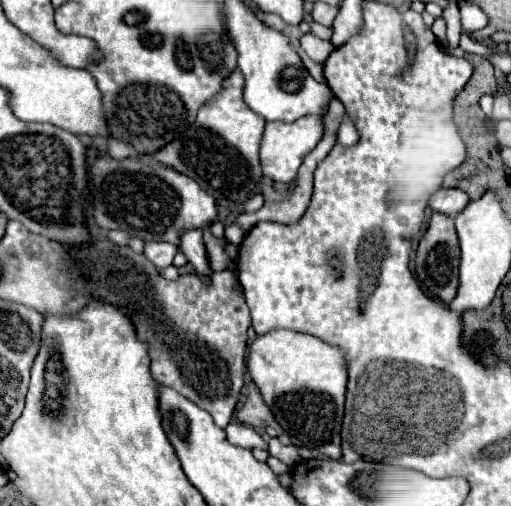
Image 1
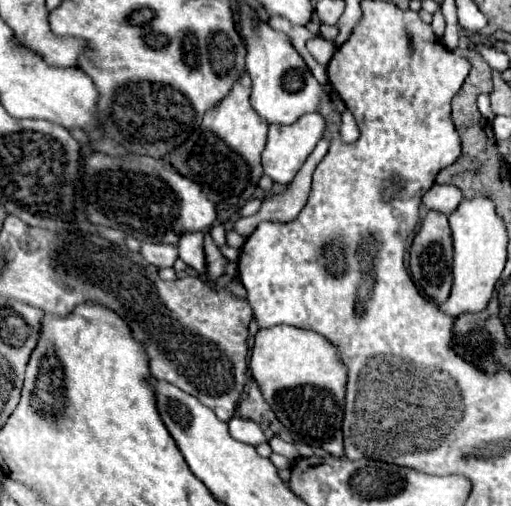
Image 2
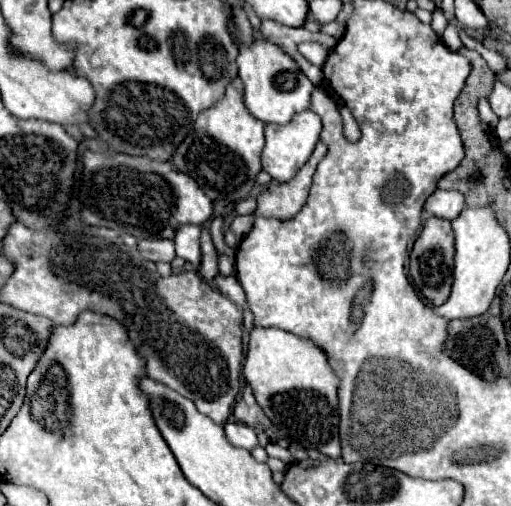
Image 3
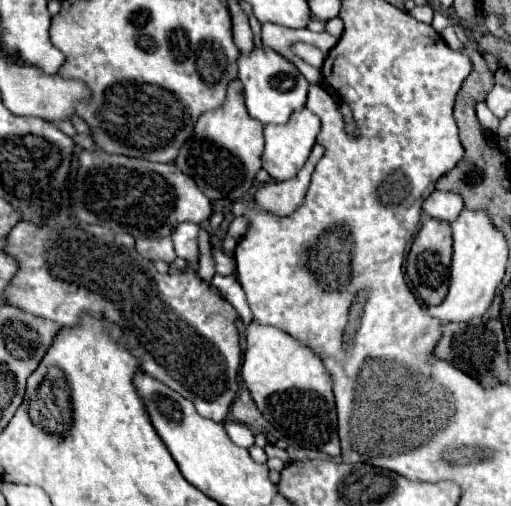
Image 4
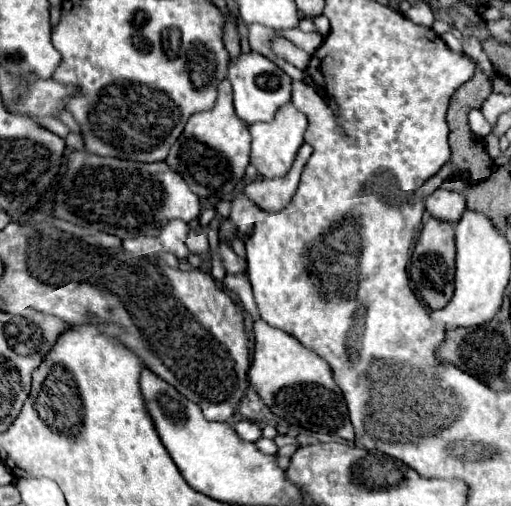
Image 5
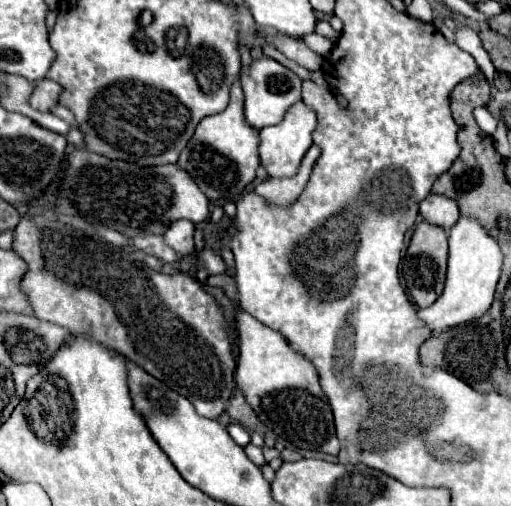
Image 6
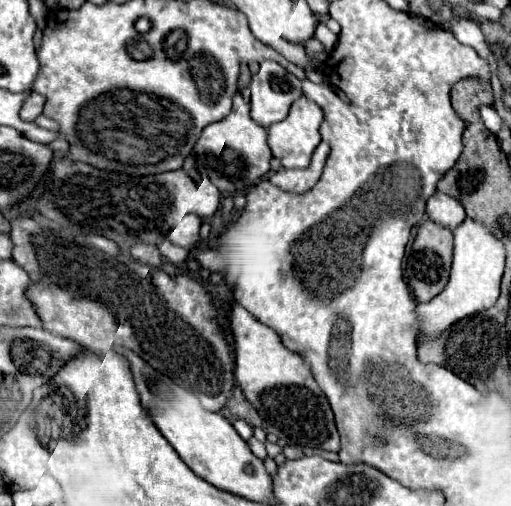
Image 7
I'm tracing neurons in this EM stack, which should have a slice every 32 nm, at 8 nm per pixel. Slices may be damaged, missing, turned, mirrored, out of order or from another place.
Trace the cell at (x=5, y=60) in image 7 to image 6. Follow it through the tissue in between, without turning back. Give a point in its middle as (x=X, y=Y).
(x=7, y=16)

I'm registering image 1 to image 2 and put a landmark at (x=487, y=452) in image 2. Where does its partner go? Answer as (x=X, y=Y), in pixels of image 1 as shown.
(x=483, y=455)

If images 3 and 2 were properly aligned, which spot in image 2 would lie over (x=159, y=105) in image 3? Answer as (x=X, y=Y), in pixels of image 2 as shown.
(x=164, y=105)

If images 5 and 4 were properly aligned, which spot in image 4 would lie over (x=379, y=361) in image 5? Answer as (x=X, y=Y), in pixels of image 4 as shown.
(x=370, y=362)

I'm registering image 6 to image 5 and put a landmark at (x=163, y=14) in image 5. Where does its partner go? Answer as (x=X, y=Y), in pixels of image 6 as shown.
(x=168, y=13)

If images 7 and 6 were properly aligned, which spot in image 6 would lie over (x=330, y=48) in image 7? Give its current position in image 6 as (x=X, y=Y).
(x=332, y=45)

